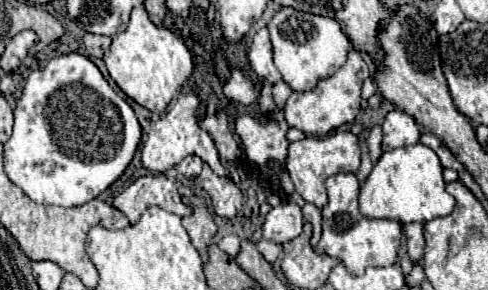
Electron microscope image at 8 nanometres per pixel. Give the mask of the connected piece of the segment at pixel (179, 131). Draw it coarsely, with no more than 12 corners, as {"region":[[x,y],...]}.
{"region":[[180,94],[152,122],[142,166],[164,172],[184,156],[222,166],[208,132],[198,126],[196,94]]}

